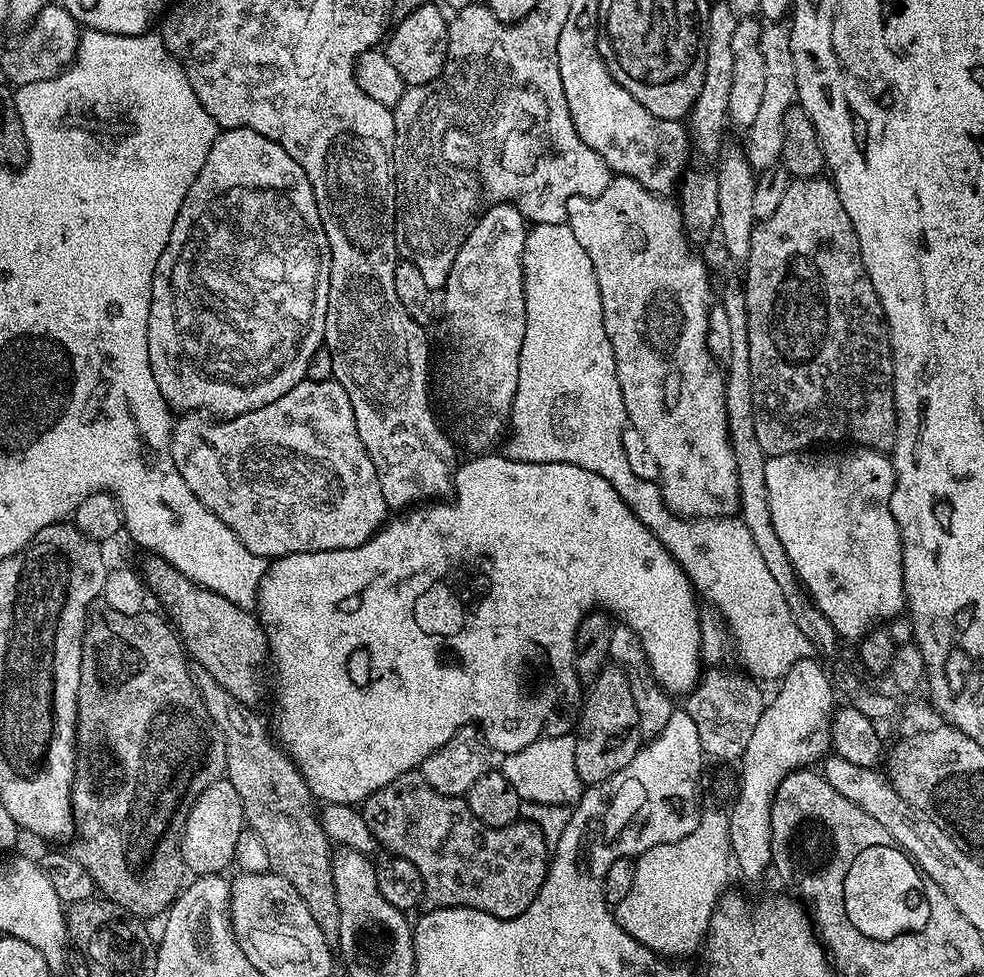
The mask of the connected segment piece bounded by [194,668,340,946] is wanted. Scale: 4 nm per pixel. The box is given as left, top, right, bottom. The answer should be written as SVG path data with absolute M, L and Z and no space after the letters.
M196 668L194 675L202 702L206 702L206 710L210 718L214 718L214 726L218 726L224 735L226 778L234 790L238 790L238 798L242 798L244 819L247 827L256 831L268 855L267 867L277 876L286 878L286 882L290 882L294 890L302 894L302 902L306 902L310 914L314 914L314 922L318 922L328 943L339 945L340 915L332 873L334 845L316 817L318 808L312 792L296 769L296 763L252 713L255 711L246 710L245 705L237 702L234 694L222 690L222 686L218 686L218 682L214 682L206 670Z

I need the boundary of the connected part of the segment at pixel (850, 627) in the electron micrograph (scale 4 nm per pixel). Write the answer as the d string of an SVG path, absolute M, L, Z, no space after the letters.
M873 448L848 450L852 452L820 451L824 450L805 450L768 457L766 462L766 494L770 497L770 522L778 533L779 541L782 542L782 550L786 550L786 558L790 558L790 562L798 574L801 586L808 591L810 598L818 606L818 610L830 620L830 626L834 626L837 637L841 641L859 642L867 632L885 622L895 620L906 608L904 575L902 574L902 542L896 519L890 510L890 498L894 494L894 486L896 485L896 469L892 467L892 461L885 453L876 452Z

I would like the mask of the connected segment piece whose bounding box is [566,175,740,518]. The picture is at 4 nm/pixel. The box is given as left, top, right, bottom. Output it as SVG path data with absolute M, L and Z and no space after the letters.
M613 175L611 182L597 196L575 196L568 203L568 228L574 230L574 238L582 245L582 250L590 258L594 266L594 274L598 278L598 290L602 294L602 318L606 326L606 338L610 338L610 346L614 350L614 366L618 374L618 386L622 386L622 398L626 406L628 424L636 427L640 440L646 451L652 455L656 468L660 471L658 483L664 496L666 506L674 514L689 518L719 518L733 515L740 507L740 491L738 490L738 470L734 462L734 450L728 437L728 418L726 412L726 390L724 389L725 373L716 365L714 357L708 353L708 303L712 300L712 284L708 281L708 268L700 256L695 256L688 233L684 231L684 220L675 199L664 194L648 192L634 178Z

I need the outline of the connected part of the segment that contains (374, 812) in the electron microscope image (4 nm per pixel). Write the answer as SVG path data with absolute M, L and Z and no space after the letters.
M419 771L402 774L382 786L382 790L370 794L363 802L362 811L370 834L374 834L381 849L386 848L392 856L401 856L418 866L424 883L422 900L429 909L473 908L494 918L518 918L534 902L548 876L550 845L538 825L518 818L501 828L485 828L469 810L467 799L438 794Z

